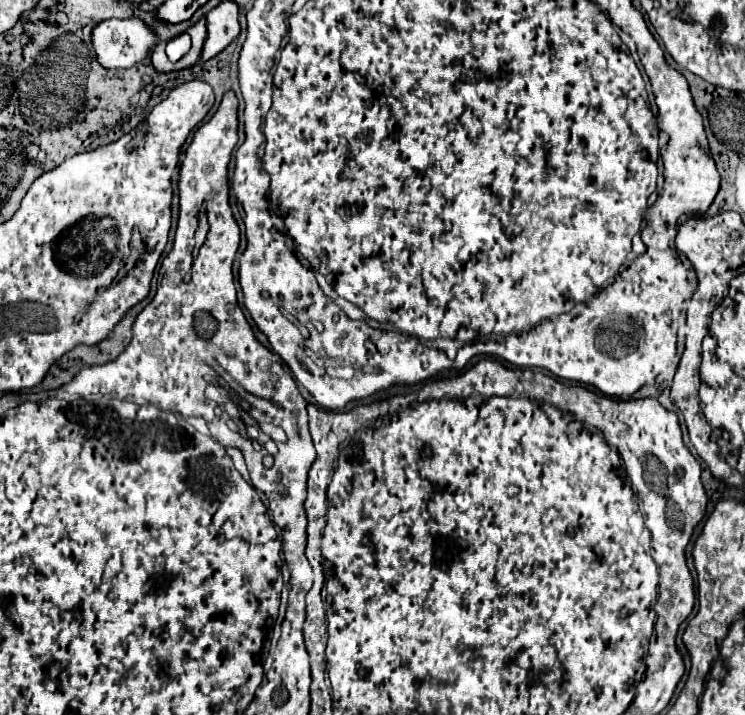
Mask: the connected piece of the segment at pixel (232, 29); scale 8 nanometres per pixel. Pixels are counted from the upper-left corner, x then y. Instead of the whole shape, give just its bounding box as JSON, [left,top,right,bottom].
[200,1,240,61]

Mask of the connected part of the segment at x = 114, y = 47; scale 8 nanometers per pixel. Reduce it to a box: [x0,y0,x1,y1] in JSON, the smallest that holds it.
[92,17,154,69]

